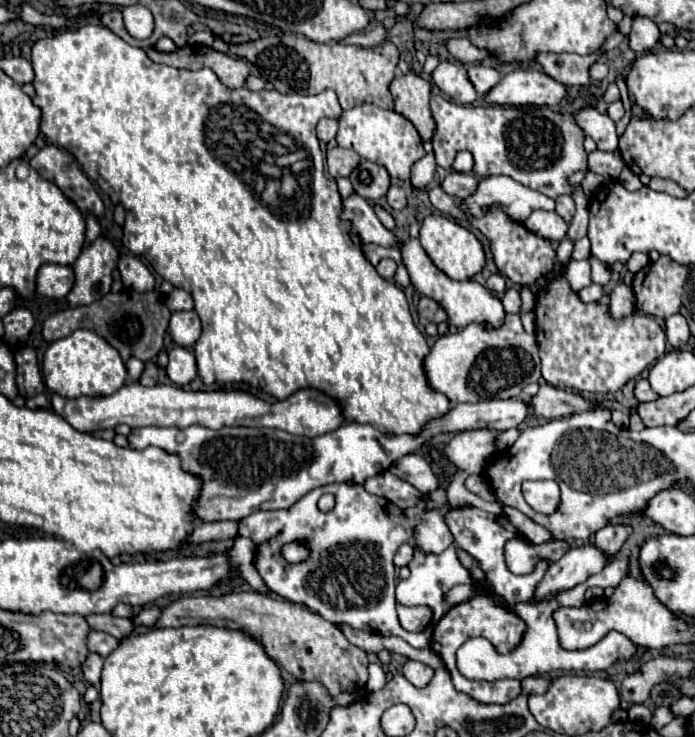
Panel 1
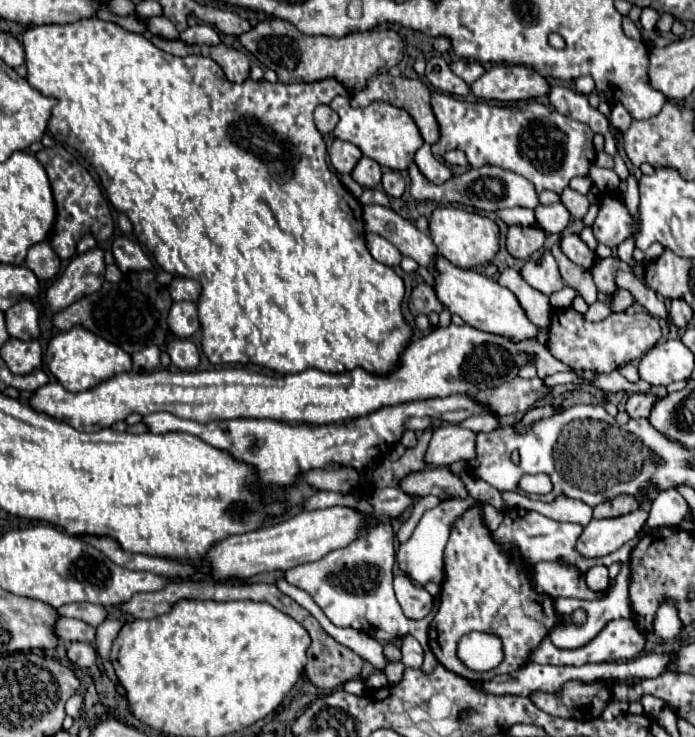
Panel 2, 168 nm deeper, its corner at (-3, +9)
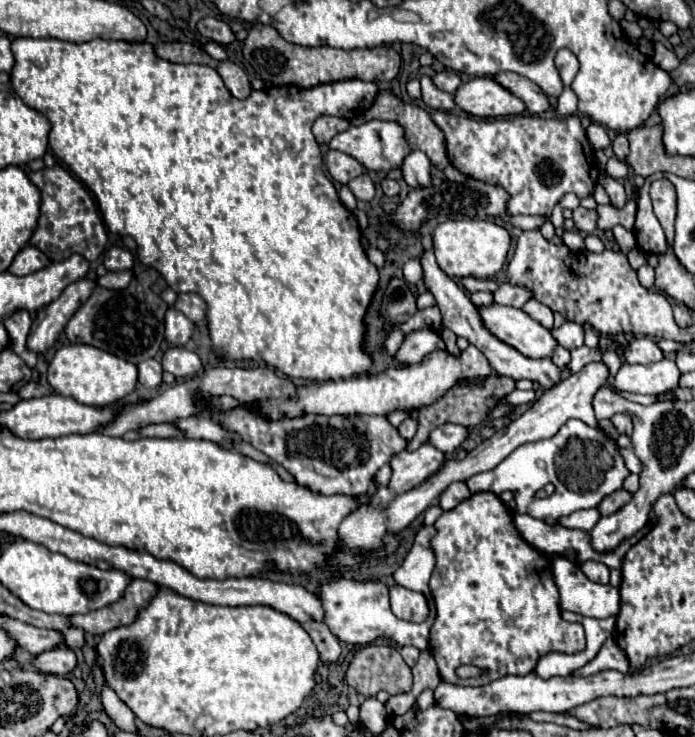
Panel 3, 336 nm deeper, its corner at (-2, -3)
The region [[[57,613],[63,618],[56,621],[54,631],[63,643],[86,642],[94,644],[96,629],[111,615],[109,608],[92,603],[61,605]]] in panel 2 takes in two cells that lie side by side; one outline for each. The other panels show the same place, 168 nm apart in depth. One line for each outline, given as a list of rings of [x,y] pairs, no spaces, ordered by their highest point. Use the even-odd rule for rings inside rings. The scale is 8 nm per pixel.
[[[85,602],[61,605],[57,608],[57,613],[62,617],[83,620],[93,627],[100,626],[111,615],[109,608]]]
[[[66,617],[60,618],[54,626],[57,639],[67,644],[74,642],[94,644],[96,640],[96,629],[97,627],[85,624],[83,620]]]

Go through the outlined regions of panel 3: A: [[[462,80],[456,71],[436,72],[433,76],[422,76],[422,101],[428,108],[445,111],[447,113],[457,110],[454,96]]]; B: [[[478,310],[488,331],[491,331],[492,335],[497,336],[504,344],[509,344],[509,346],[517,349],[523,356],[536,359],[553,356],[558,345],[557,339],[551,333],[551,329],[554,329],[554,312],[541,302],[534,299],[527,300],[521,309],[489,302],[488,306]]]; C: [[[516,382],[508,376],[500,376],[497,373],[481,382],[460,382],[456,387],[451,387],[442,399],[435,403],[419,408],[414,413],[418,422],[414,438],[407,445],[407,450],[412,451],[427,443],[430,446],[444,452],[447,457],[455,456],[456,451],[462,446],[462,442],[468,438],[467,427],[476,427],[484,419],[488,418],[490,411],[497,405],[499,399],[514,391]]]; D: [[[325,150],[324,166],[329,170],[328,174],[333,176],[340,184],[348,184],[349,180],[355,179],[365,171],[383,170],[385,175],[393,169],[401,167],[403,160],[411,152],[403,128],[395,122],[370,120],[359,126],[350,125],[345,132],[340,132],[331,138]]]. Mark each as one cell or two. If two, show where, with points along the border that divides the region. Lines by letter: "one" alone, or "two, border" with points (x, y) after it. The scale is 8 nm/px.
A: two, border (430, 76), (434, 85), (451, 95)
B: two, border (520, 309), (535, 319), (550, 329)
C: two, border (466, 427), (459, 423), (441, 423), (428, 434), (426, 442)
D: two, border (327, 149), (337, 149), (348, 153), (366, 170)

